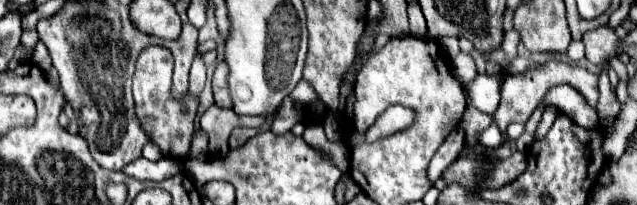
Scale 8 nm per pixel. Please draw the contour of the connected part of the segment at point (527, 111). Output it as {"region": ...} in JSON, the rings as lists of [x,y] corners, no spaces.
{"region":[[[546,62],[542,66],[536,68],[528,68],[522,74],[506,74],[502,78],[500,84],[500,106],[494,112],[494,122],[502,132],[502,144],[506,142],[506,128],[512,122],[526,122],[530,118],[530,114],[536,110],[536,106],[542,102],[542,98],[546,96],[546,90],[550,90],[552,86],[560,86],[560,84],[568,84],[574,86],[586,100],[590,106],[596,106],[598,102],[598,74],[588,72],[586,68],[580,66],[570,66],[564,62]]]}

